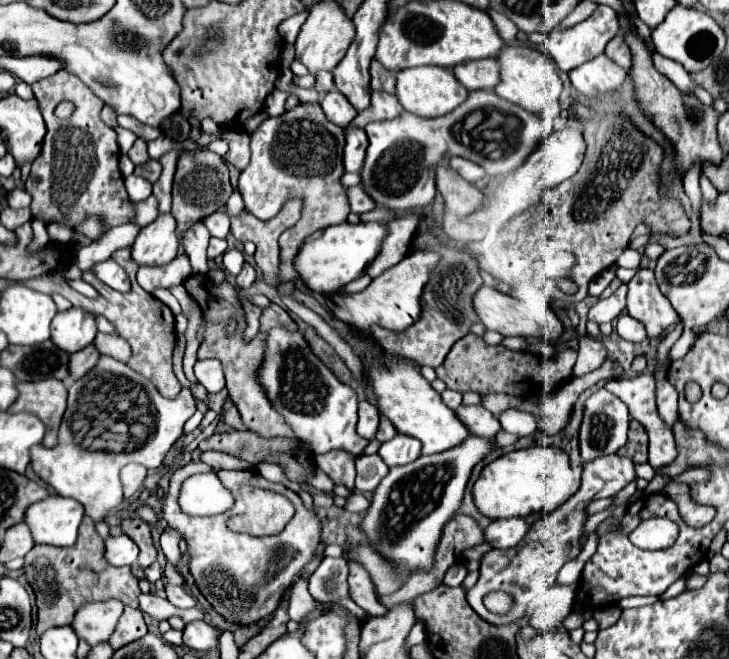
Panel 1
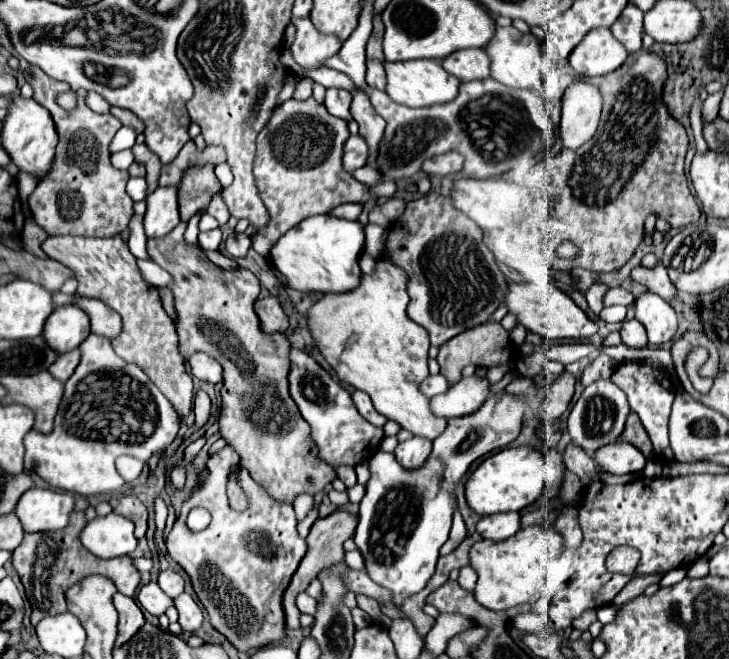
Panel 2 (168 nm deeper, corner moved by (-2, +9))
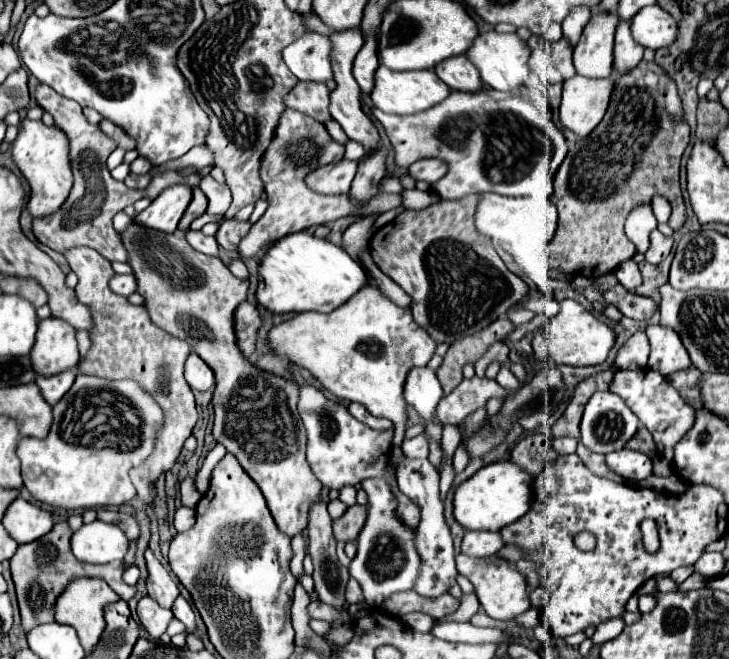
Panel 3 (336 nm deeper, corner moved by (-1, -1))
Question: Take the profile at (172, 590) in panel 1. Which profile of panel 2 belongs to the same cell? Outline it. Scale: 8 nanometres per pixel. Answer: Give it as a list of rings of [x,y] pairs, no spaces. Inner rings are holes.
[[[159,571],[159,577],[157,577],[157,583],[159,583],[159,587],[171,597],[171,599],[175,599],[177,595],[181,595],[183,593],[183,577],[179,575],[179,573],[175,573],[175,571]]]

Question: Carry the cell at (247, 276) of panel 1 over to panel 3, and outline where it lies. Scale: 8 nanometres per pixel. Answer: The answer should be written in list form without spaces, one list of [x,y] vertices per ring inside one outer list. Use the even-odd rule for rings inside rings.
[[[226,219],[216,233],[216,241],[218,241],[220,247],[224,247],[228,251],[236,251],[240,239],[248,233],[248,229],[250,229],[248,221],[240,223],[240,221],[234,221],[234,219]]]

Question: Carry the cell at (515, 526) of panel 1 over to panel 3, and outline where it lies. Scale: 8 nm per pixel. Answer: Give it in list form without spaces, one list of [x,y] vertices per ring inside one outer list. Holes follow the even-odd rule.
[[[466,531],[462,541],[462,553],[472,557],[492,557],[504,547],[504,539],[498,531]]]

